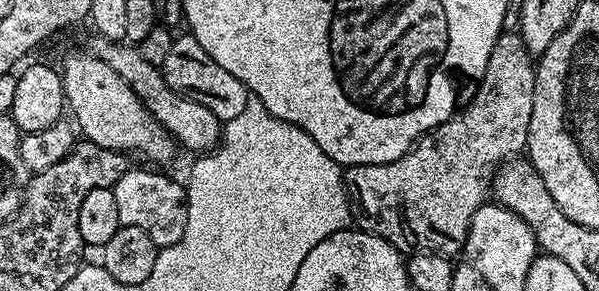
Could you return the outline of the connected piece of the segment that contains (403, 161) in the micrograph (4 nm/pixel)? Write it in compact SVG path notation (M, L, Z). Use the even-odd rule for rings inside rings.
M503 33L495 41L495 49L491 49L491 61L487 61L485 75L476 84L477 92L469 104L462 106L446 123L441 123L435 129L422 135L413 147L399 161L387 161L383 165L355 165L344 172L345 192L349 195L349 202L355 212L355 223L360 230L383 237L393 247L402 253L432 253L453 257L460 252L461 246L467 241L467 233L471 229L471 217L482 205L487 202L491 195L493 177L497 174L498 167L510 159L516 159L526 150L529 141L529 126L531 125L531 104L535 101L535 59L530 55L527 45L522 41L520 34Z

